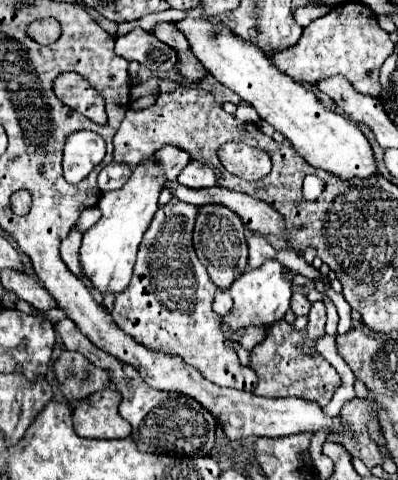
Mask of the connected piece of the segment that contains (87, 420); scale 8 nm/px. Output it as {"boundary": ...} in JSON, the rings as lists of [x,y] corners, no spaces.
{"boundary":[[[101,389],[81,401],[73,411],[75,433],[93,439],[119,439],[131,435],[131,425],[119,415],[121,393]]]}

